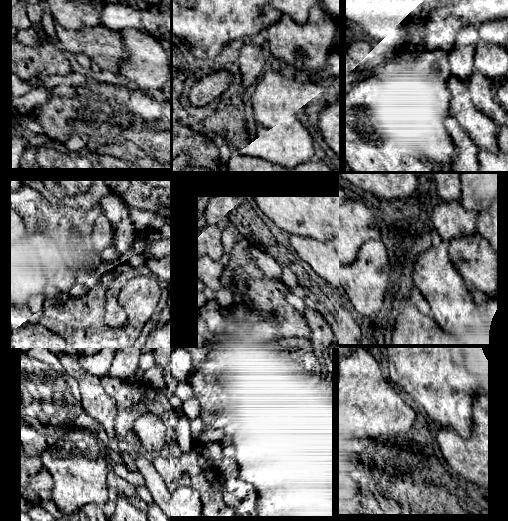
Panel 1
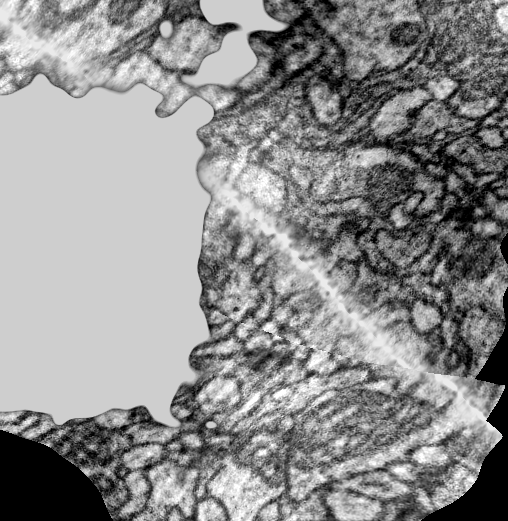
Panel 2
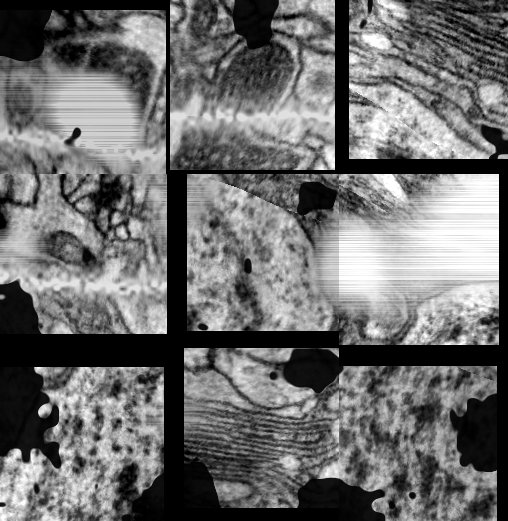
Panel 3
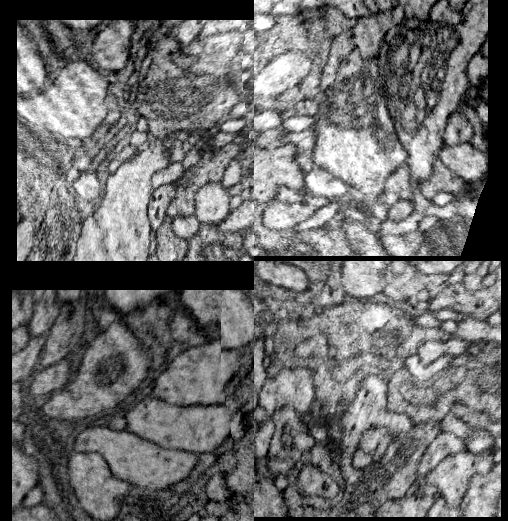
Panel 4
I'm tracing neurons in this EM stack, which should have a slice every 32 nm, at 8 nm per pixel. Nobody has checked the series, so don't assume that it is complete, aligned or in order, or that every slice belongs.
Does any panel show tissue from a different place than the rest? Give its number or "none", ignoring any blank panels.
3

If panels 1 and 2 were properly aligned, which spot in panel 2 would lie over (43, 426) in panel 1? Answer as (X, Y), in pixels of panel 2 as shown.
(310, 456)

